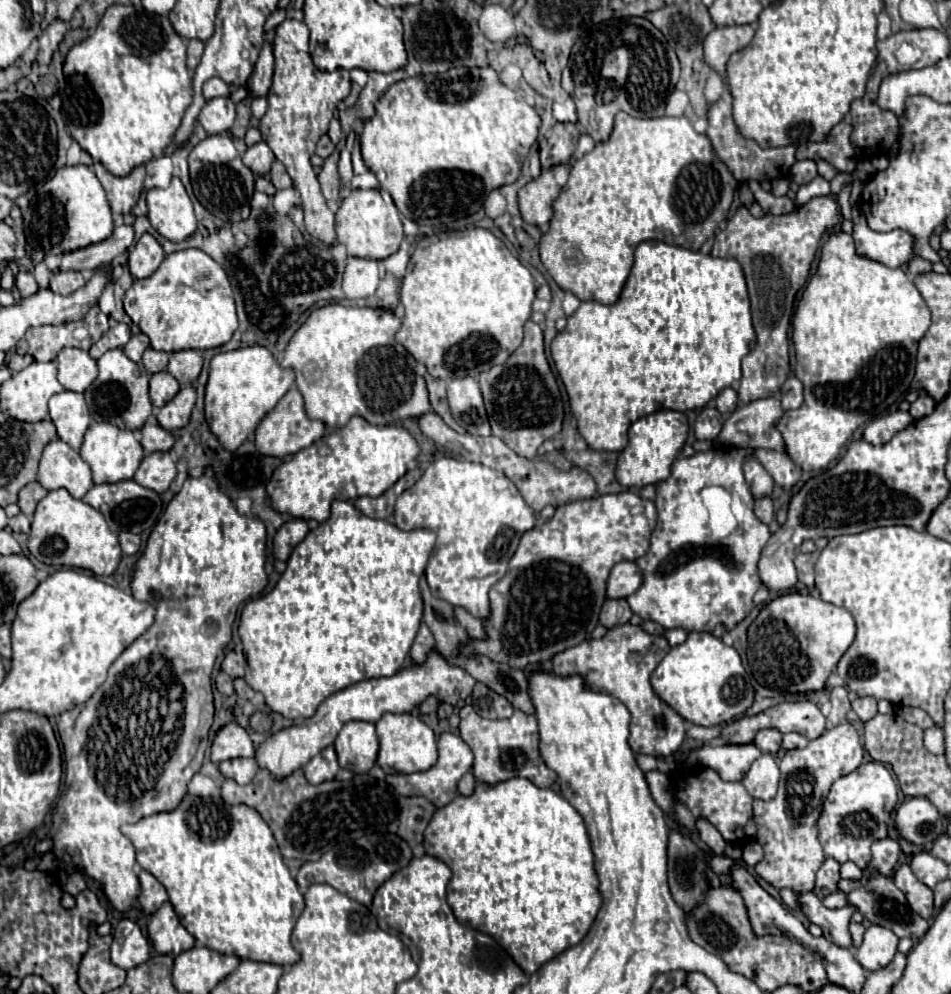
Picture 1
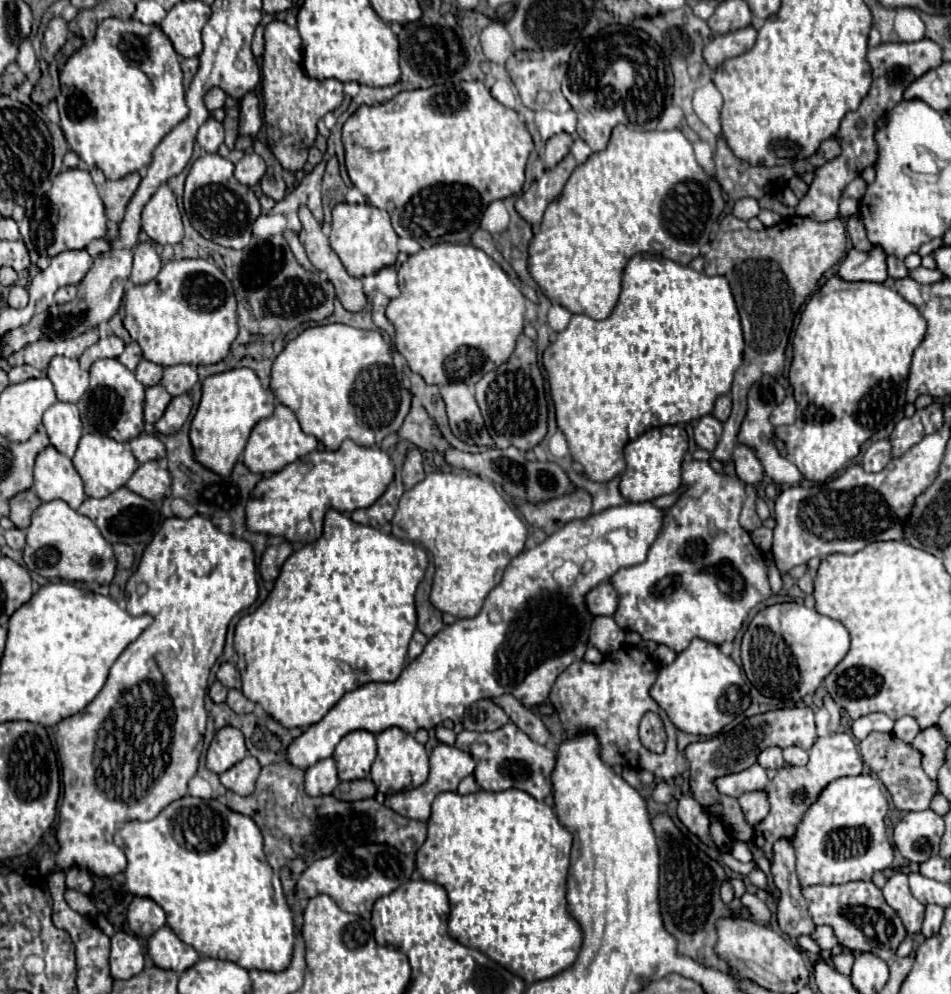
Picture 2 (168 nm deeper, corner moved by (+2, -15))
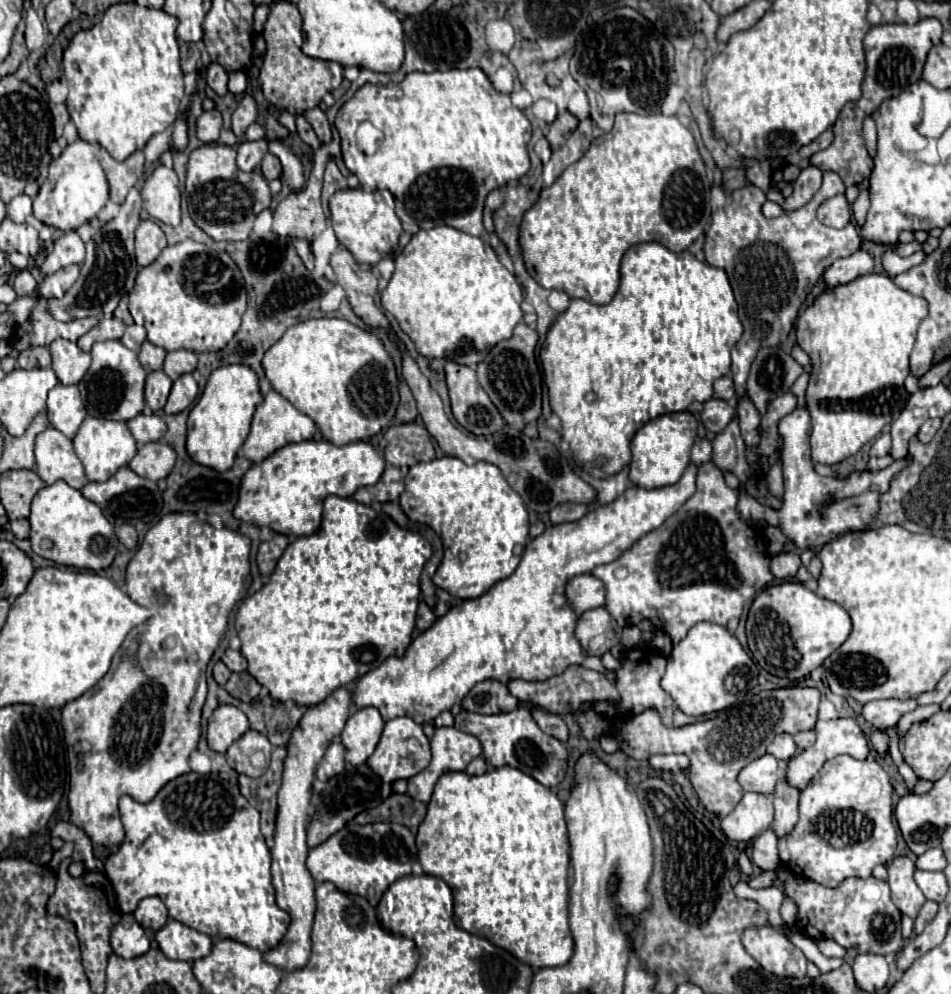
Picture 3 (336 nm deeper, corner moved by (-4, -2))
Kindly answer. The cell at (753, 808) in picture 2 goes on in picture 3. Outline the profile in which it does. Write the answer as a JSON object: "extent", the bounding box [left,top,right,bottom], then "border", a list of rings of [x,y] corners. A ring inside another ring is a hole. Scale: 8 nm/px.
{"extent":[721,793,773,841],"border":[[[745,793],[737,807],[721,819],[725,835],[733,841],[751,841],[761,835],[773,821],[773,797]]]}

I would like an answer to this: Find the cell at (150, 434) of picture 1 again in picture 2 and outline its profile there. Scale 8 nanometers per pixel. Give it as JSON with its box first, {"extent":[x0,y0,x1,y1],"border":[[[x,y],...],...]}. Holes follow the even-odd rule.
{"extent":[131,434,165,464],"border":[[[139,434],[137,438],[133,438],[131,442],[131,450],[135,454],[135,458],[143,464],[147,460],[161,460],[165,458],[165,446],[163,442],[155,436],[155,434]]]}

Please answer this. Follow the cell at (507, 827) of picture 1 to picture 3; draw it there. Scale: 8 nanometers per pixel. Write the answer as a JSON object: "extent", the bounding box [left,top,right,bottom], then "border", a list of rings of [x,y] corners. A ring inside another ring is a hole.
{"extent":[417,765,573,969],"border":[[[509,765],[483,775],[445,773],[439,777],[427,815],[417,831],[417,855],[427,875],[439,875],[453,891],[455,923],[513,953],[533,969],[565,965],[573,955],[567,915],[569,839],[563,803],[531,775]]]}

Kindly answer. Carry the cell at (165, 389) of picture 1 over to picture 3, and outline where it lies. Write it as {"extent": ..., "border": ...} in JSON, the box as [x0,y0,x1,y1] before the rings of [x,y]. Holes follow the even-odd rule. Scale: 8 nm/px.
{"extent":[145,371,171,411],"border":[[[151,371],[145,379],[145,403],[151,411],[163,409],[171,391],[171,379],[163,371]]]}

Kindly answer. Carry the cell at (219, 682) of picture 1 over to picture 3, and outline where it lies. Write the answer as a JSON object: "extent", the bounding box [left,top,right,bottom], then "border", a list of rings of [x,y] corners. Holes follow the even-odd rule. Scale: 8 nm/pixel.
{"extent":[213,661,231,685],"border":[[[217,661],[215,667],[213,667],[213,677],[215,677],[215,681],[217,681],[219,685],[225,685],[227,679],[229,679],[229,675],[231,675],[231,671],[225,667],[225,663],[223,663],[223,661]]]}

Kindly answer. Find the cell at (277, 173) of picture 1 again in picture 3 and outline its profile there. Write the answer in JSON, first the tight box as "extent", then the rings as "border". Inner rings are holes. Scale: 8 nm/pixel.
{"extent":[261,153,281,181],"border":[[[267,153],[261,161],[261,169],[263,169],[263,175],[267,181],[273,181],[273,179],[279,179],[281,177],[281,163],[279,159],[273,155],[273,153]]]}

